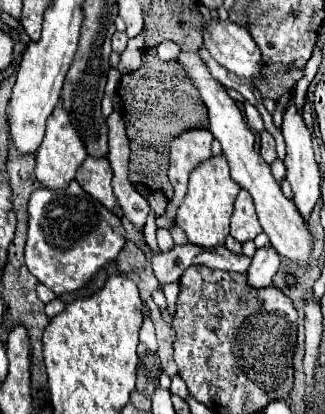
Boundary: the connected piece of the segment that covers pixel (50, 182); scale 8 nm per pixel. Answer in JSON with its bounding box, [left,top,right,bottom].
[36,106,86,188]

